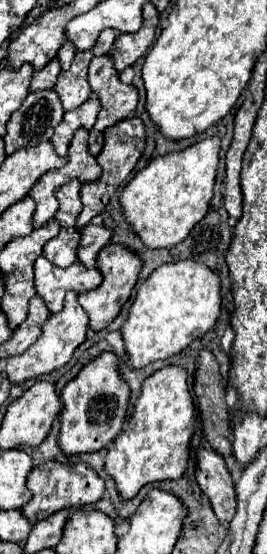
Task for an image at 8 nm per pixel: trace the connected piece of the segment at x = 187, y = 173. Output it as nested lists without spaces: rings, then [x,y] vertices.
[[[214,135],[182,151],[156,157],[124,187],[120,195],[124,217],[148,247],[174,247],[188,237],[188,233],[200,219],[204,219],[214,195],[218,165],[220,137]]]

